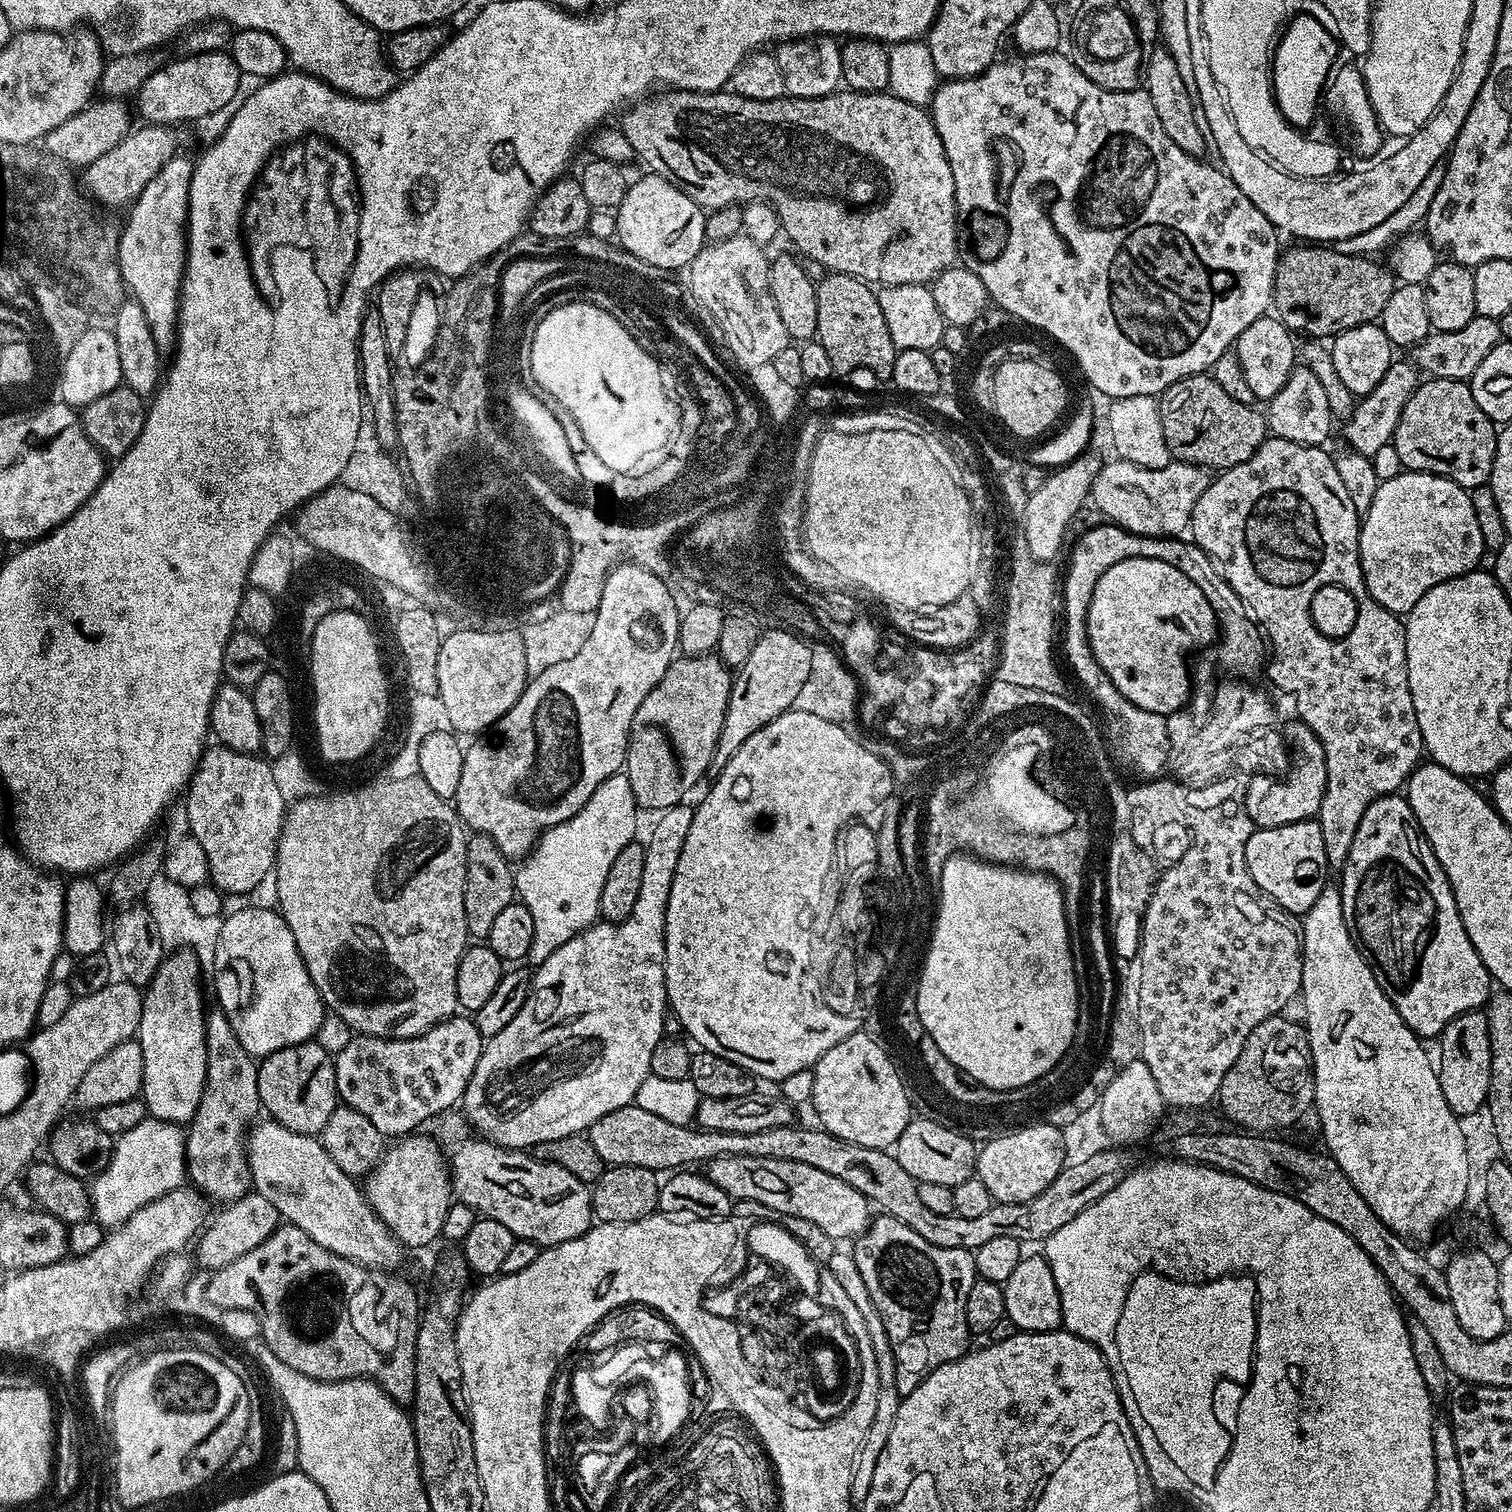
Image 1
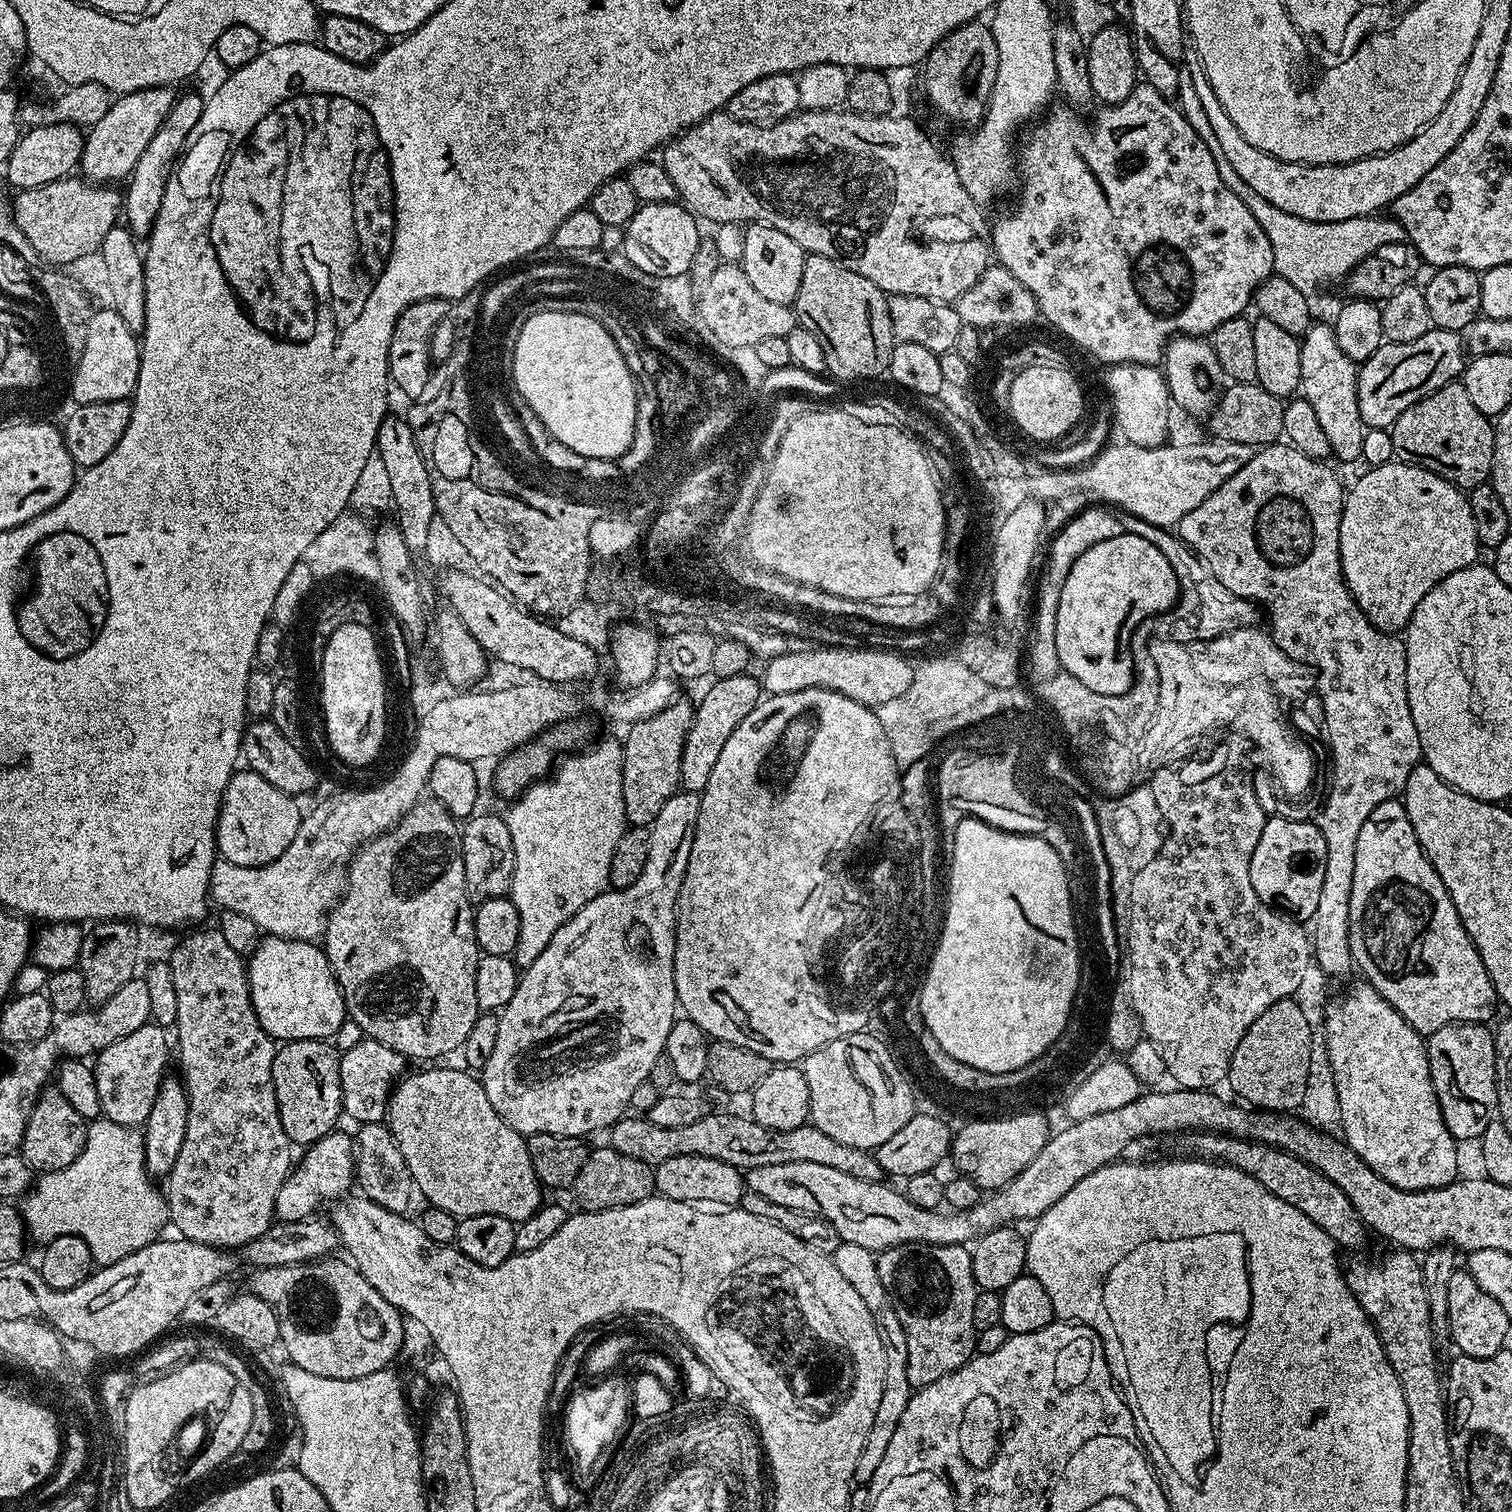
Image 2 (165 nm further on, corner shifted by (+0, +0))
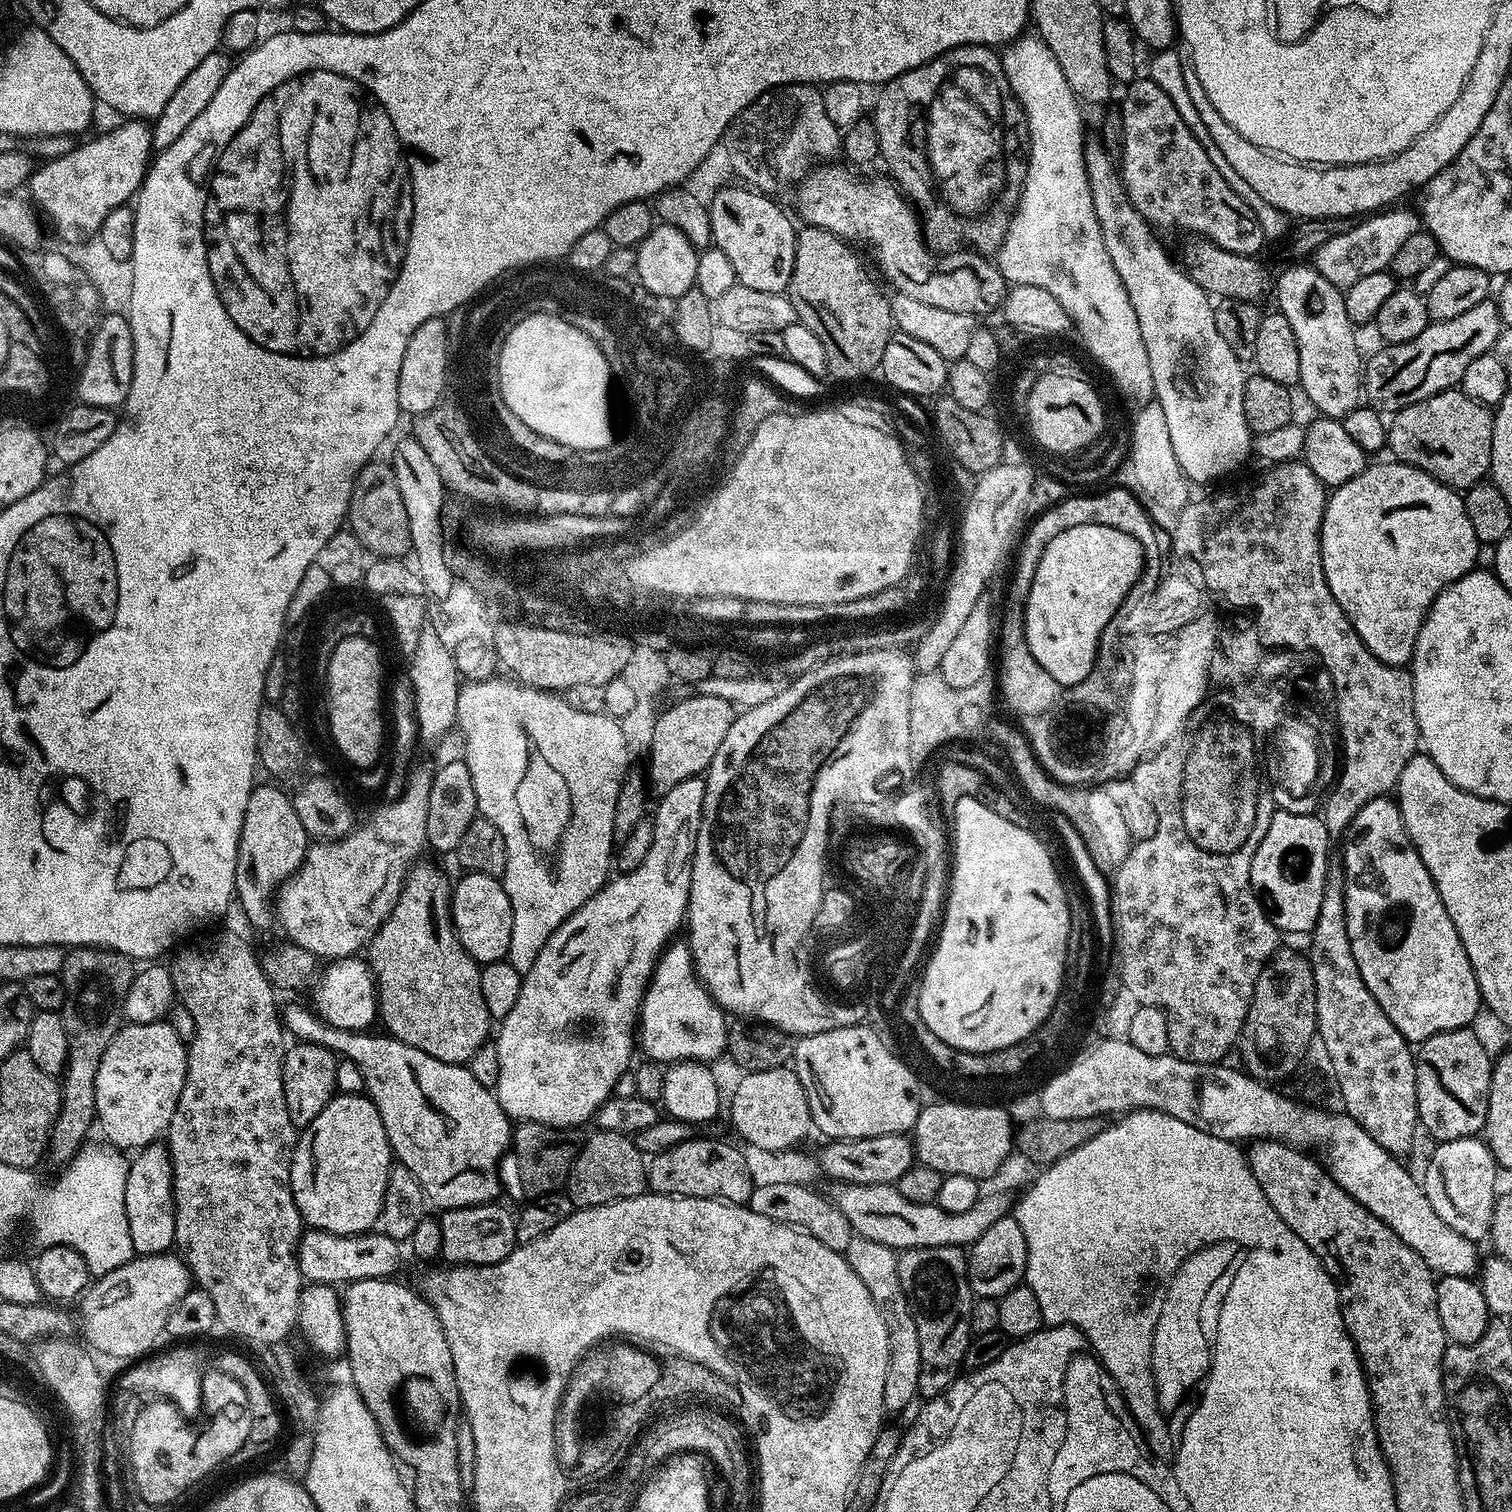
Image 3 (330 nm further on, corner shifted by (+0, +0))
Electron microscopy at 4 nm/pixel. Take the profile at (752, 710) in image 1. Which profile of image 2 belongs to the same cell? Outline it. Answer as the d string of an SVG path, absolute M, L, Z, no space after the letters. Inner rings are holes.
M752 674L731 676L721 680L713 679L708 693L695 705L692 713L692 725L686 734L686 742L682 750L682 766L680 767L680 788L686 792L704 791L706 782L710 782L710 774L718 763L718 754L722 754L722 746L730 739L730 734L738 730L738 722L750 714L762 699L762 684Z

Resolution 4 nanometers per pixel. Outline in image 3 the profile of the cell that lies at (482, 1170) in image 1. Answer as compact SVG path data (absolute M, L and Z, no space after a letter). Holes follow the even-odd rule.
M307 1003L304 1004L288 1004L282 1008L282 1024L286 1029L289 1037L295 1038L297 1041L305 1044L317 1044L323 1048L329 1048L332 1052L339 1054L341 1057L353 1060L358 1066L358 1070L364 1079L364 1087L369 1100L374 1102L374 1106L378 1110L378 1114L382 1114L382 1126L386 1126L386 1134L388 1141L392 1147L395 1159L399 1161L405 1168L409 1168L411 1172L418 1178L418 1182L422 1186L425 1197L429 1201L432 1200L440 1207L440 1210L450 1208L469 1208L475 1204L490 1204L497 1199L496 1195L500 1192L500 1172L496 1167L500 1164L504 1152L509 1151L512 1142L513 1121L504 1113L502 1106L496 1101L496 1093L493 1089L482 1086L475 1080L474 1074L468 1072L467 1067L463 1064L451 1064L450 1062L442 1062L438 1058L430 1058L430 1054L422 1054L422 1050L414 1050L414 1046L406 1046L402 1042L393 1040L387 1034L379 1034L380 1036L371 1036L371 1031L351 1032L350 1030L342 1030L338 1026L330 1026L321 1016L317 1016L315 1011Z

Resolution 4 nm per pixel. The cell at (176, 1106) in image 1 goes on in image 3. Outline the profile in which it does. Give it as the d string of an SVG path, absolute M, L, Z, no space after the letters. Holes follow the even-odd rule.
M164 1142L148 1144L131 1157L126 1174L126 1222L130 1226L132 1251L136 1256L153 1256L169 1251L176 1243L176 1203L172 1189L172 1159Z

